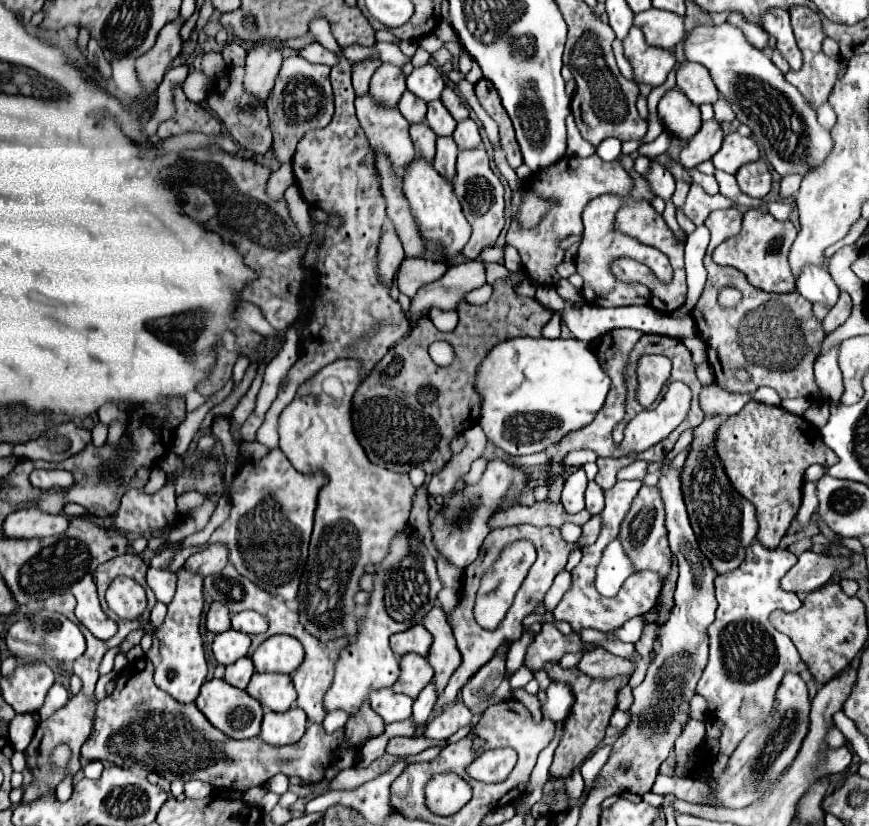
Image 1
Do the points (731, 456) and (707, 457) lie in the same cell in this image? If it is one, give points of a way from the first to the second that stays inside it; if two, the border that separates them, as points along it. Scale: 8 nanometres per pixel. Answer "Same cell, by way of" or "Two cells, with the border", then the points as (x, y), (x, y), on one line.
Two cells, with the border (726, 418), (717, 431), (716, 450), (719, 451), (725, 471), (728, 478), (732, 481), (734, 488), (742, 496), (745, 496), (749, 503), (755, 506)

